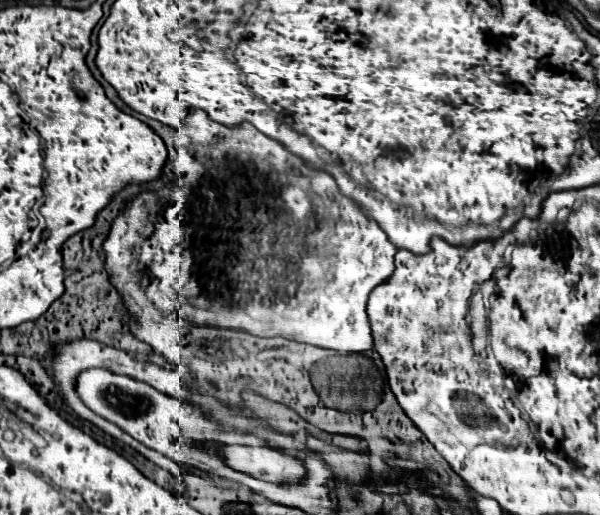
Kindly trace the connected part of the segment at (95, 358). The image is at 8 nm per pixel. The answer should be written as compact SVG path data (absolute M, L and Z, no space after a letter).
M80 339L80 341L72 341L72 343L66 343L66 345L60 345L58 349L56 349L56 357L54 357L54 361L52 361L52 369L54 369L54 381L60 385L60 389L62 389L62 397L64 397L64 401L80 415L80 417L84 417L84 419L88 419L88 421L92 421L94 425L98 425L104 433L108 433L108 435L112 435L114 439L120 439L120 441L124 441L126 445L130 445L130 447L134 447L138 453L142 453L146 459L150 459L152 463L156 463L158 467L162 467L162 469L166 469L166 471L170 471L174 477L180 477L182 475L182 467L178 465L178 463L174 463L172 459L168 459L166 455L162 455L162 453L158 453L158 451L152 451L152 449L148 449L148 447L144 447L142 443L138 443L138 441L134 441L128 433L124 433L120 427L116 427L114 423L108 423L108 421L104 421L104 417L100 417L100 415L96 415L94 411L90 411L86 405L84 405L84 401L78 397L78 393L74 391L74 381L78 379L78 373L82 373L82 371L86 371L86 369L90 369L90 367L102 367L102 369L108 369L108 371L114 371L114 373L122 373L122 375L130 375L130 377L134 377L134 379L138 379L138 381L150 381L150 361L138 361L138 359L134 359L134 357L130 357L126 351L120 351L120 349L114 349L114 347L108 347L108 345L104 345L104 343L98 343L98 341L90 341L90 339Z

